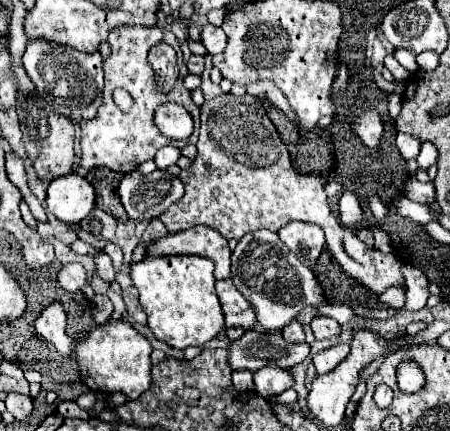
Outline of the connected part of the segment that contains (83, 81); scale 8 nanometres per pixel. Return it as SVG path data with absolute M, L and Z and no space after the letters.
M45 38L29 42L23 54L23 66L37 86L43 92L43 98L59 114L71 120L91 120L97 114L97 108L103 102L103 58L99 52L87 54L71 46L55 46Z

